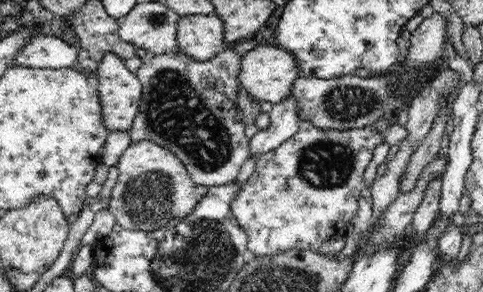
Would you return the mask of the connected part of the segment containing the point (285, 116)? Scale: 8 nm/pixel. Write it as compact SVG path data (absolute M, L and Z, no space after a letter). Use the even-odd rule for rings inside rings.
M288 97L278 104L273 104L273 107L269 113L270 124L269 127L263 131L256 132L250 138L250 155L255 155L258 158L268 151L278 148L283 142L286 142L289 138L292 138L296 132L298 132L299 123L302 121L298 114L300 114L300 103L294 99L294 97Z

